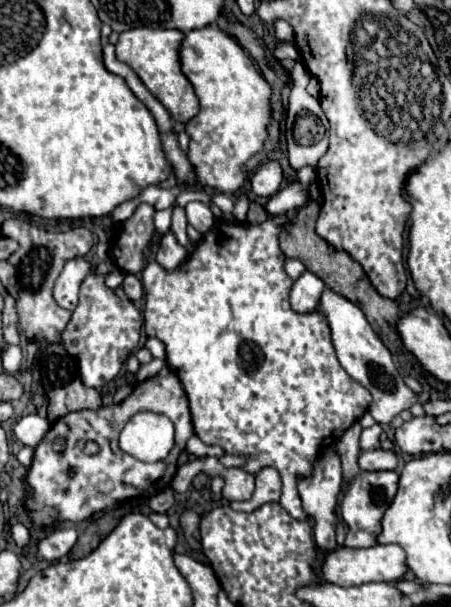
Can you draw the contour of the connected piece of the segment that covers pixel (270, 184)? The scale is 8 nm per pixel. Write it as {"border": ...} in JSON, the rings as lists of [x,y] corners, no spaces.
{"border":[[[267,160],[259,170],[251,176],[251,188],[257,196],[269,198],[279,190],[281,184],[281,164],[277,160]]]}

